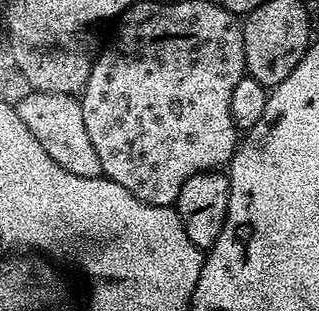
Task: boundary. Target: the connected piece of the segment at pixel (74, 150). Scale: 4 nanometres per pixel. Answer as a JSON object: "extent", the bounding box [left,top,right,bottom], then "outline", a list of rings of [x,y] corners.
{"extent":[17,92,101,177],"outline":[[[43,92],[38,96],[30,96],[30,99],[20,103],[17,114],[23,119],[28,130],[39,139],[40,146],[43,146],[57,164],[64,167],[64,170],[81,177],[101,175],[100,158],[96,157],[92,141],[88,139],[88,132],[83,122],[82,104],[75,95]]]}

